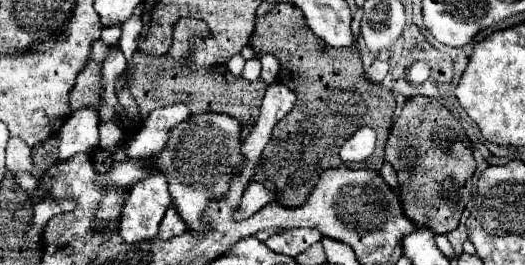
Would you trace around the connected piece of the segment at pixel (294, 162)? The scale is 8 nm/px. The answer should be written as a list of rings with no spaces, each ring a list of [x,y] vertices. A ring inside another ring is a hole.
[[[295,21],[287,27],[297,27],[285,31],[285,41],[281,37],[283,31],[279,29],[279,23],[259,23],[253,37],[253,45],[259,47],[265,53],[271,53],[279,59],[279,77],[277,81],[287,85],[291,91],[295,91],[297,101],[295,107],[275,125],[273,135],[263,149],[261,165],[269,177],[269,181],[275,185],[279,193],[279,203],[287,207],[299,207],[309,197],[311,189],[315,187],[319,175],[329,167],[339,167],[339,149],[345,139],[349,139],[357,129],[369,125],[377,131],[377,149],[375,153],[363,161],[357,163],[361,167],[381,169],[385,155],[385,143],[391,133],[393,117],[395,117],[395,97],[389,89],[383,85],[375,85],[363,77],[363,65],[359,59],[359,53],[353,49],[333,49],[319,39],[305,21]],[[303,117],[311,119],[311,125],[303,129]]]

